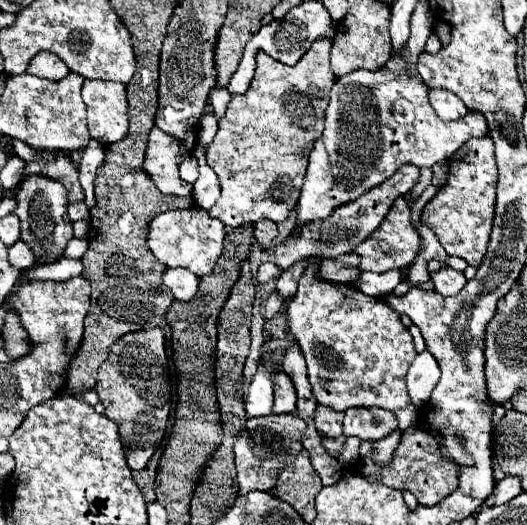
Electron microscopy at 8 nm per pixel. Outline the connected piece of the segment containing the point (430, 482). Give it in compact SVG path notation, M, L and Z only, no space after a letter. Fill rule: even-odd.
M409 427L407 431L403 431L399 447L393 453L393 463L389 467L379 467L379 465L371 463L369 459L363 459L361 461L361 473L365 473L371 479L379 479L389 487L409 489L421 505L429 507L429 505L439 503L445 495L449 495L457 487L459 469L451 461L447 461L439 455L437 441L431 433L417 429L417 427Z

